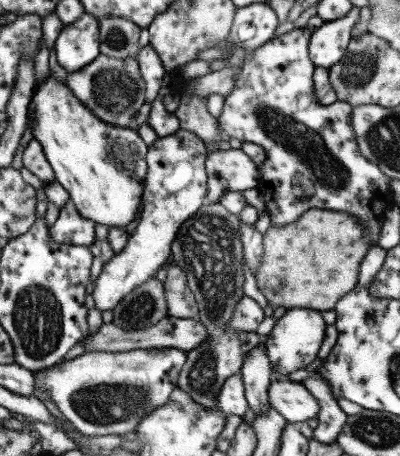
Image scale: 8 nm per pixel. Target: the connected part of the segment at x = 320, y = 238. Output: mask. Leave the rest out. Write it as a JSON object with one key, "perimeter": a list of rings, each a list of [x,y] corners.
{"perimeter":[[[310,209],[290,223],[290,227],[268,229],[264,237],[264,259],[256,275],[258,287],[274,309],[330,311],[354,289],[358,269],[370,248],[367,231],[356,216],[347,211]]]}

